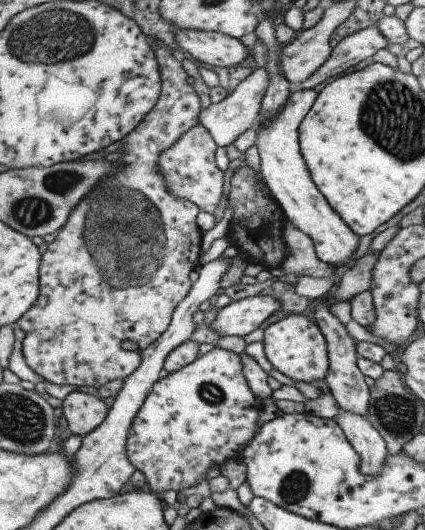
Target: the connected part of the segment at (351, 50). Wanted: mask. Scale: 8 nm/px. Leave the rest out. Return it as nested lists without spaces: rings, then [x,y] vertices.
[[[370,25],[343,37],[333,48],[326,62],[303,83],[291,85],[290,91],[298,91],[306,86],[315,85],[328,77],[335,76],[348,67],[372,57],[379,49],[386,47],[386,39],[380,35],[375,25]]]

